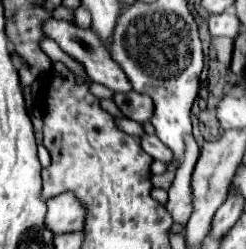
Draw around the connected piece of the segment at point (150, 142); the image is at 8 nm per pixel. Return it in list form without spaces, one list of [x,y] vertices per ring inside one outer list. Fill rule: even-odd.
[[[143,135],[143,137],[141,137],[141,147],[143,147],[145,153],[149,153],[149,155],[151,155],[153,159],[157,159],[157,161],[163,161],[163,163],[171,161],[171,149],[167,149],[167,147],[159,141],[159,137],[155,137],[155,135]]]

